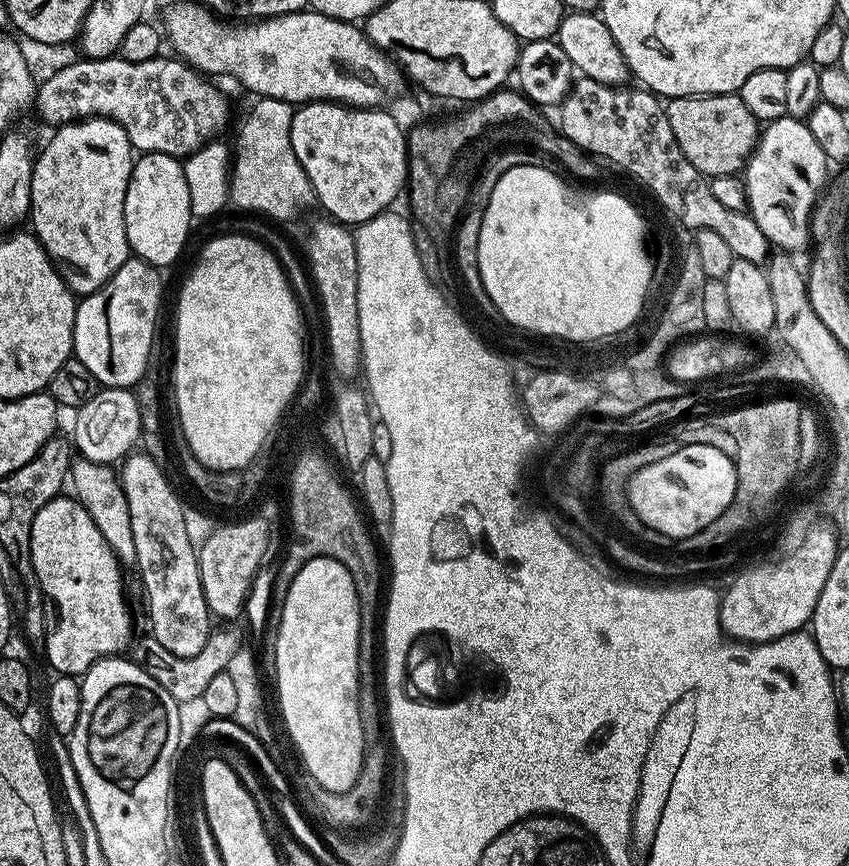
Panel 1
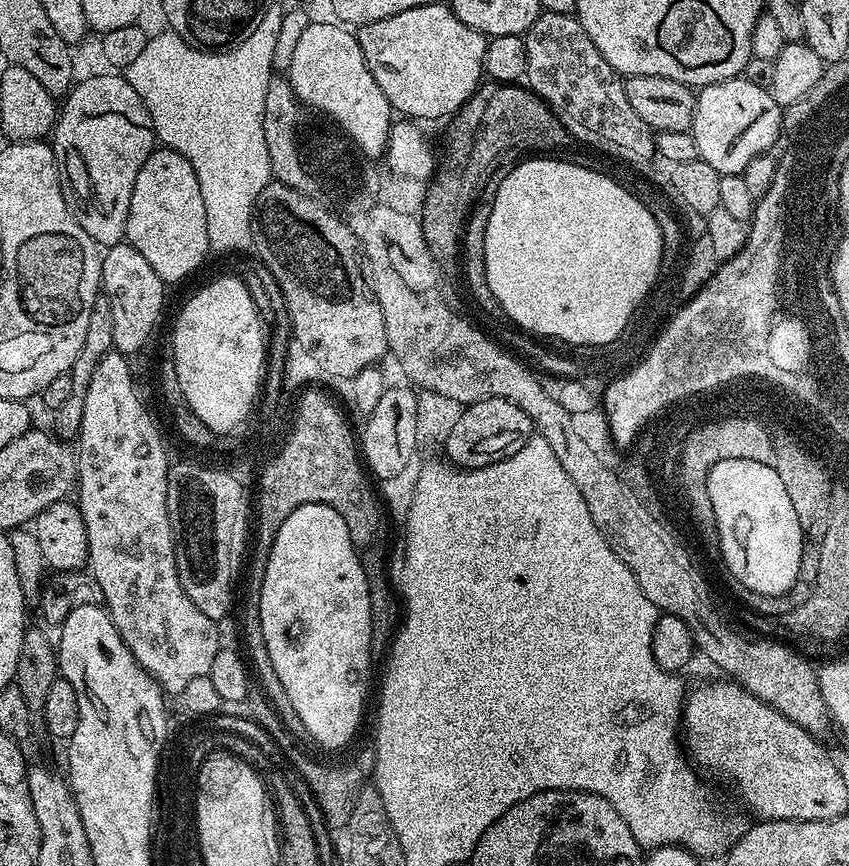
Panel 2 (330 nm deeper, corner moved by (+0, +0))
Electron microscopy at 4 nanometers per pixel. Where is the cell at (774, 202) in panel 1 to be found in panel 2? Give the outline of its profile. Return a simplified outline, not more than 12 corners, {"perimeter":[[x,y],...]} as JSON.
{"perimeter":[[737,78],[696,92],[699,159],[739,176],[781,135],[771,91]]}

